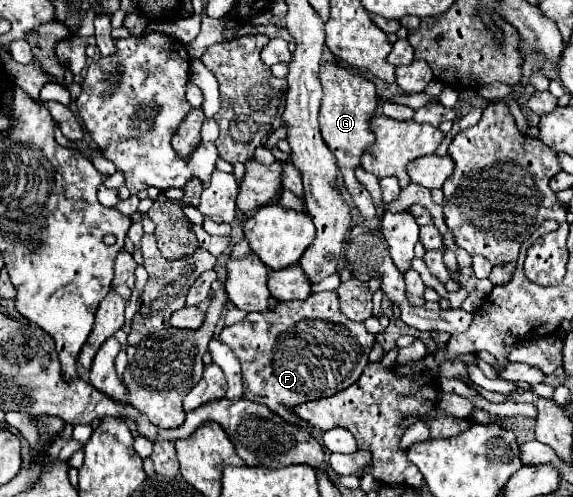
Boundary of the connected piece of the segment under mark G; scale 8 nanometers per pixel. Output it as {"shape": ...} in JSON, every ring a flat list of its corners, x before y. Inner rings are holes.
{"shape":[[323,63,319,67,319,81,323,87,323,101,319,107,319,131,323,135,323,141,327,143,327,147,331,149,331,153,337,159,337,165,341,169,343,175,343,183,347,187,347,191,353,195,353,201,357,205,357,209,361,211,361,215,365,219,373,219,375,217,375,205,371,201,369,191,355,179,355,167,359,165,359,157,363,155,363,151,367,147,371,147,373,143,373,135,369,129,369,121,371,115,375,115,377,111,377,93,375,93,375,85,361,77,359,73,339,67,335,63]]}

